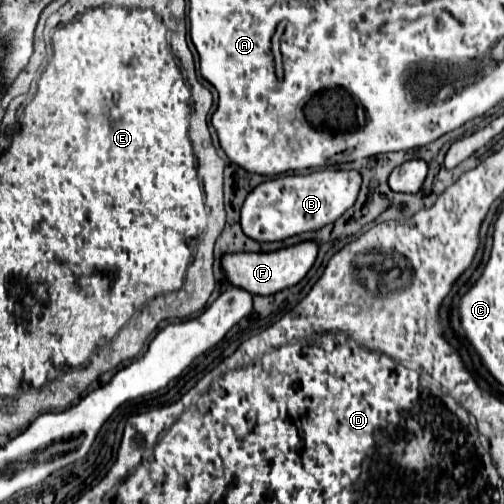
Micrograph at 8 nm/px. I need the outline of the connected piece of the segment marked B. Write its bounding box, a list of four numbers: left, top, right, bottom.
[242,169,362,241]

